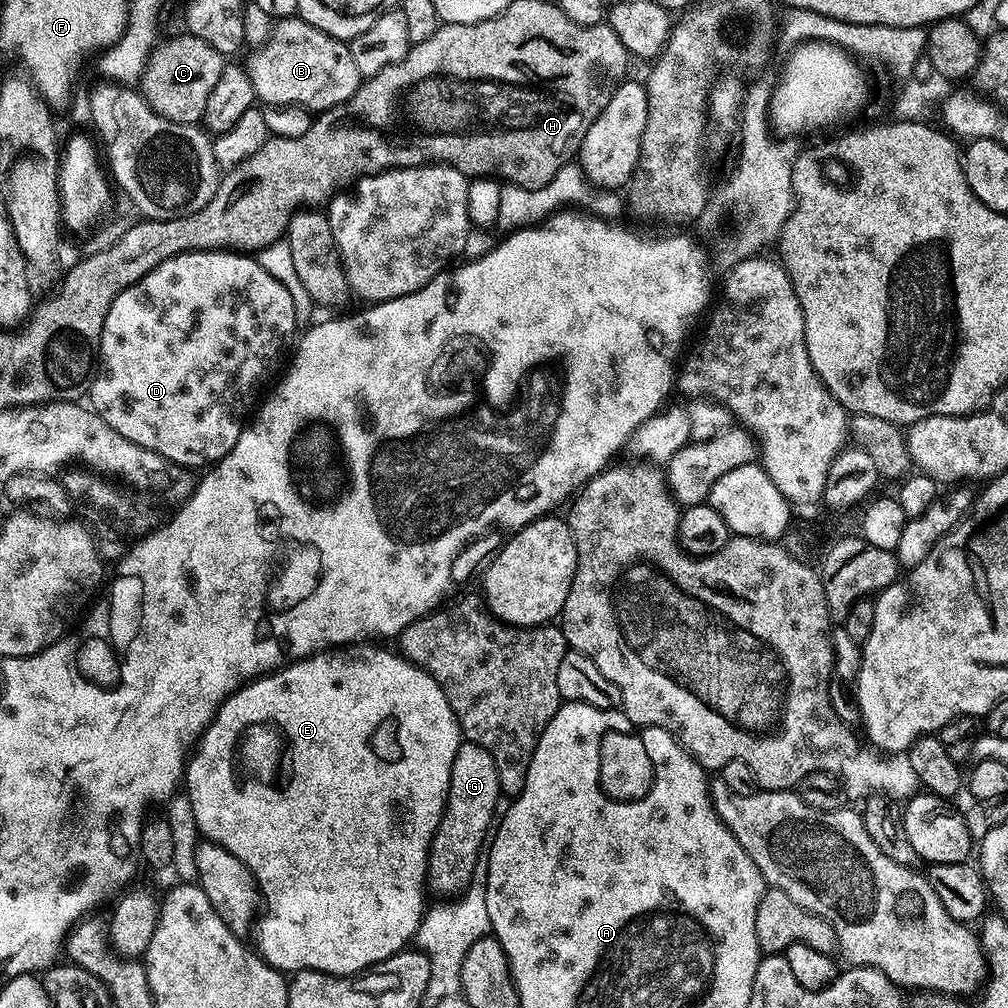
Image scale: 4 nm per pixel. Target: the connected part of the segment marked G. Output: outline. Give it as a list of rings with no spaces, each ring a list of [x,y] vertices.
[[[461,743],[454,754],[454,762],[450,770],[448,801],[444,804],[440,825],[428,851],[426,888],[429,893],[437,892],[440,895],[437,897],[452,898],[463,893],[472,883],[472,875],[476,865],[481,863],[490,829],[498,816],[496,803],[499,800],[502,800],[502,793],[494,758],[490,758],[490,754],[482,750],[482,746]]]

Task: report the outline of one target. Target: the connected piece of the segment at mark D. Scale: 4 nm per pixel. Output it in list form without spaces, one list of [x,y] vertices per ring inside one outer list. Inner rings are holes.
[[[235,250],[182,252],[174,258],[166,258],[157,268],[150,270],[150,274],[146,274],[137,284],[131,284],[126,290],[122,290],[122,294],[118,294],[118,298],[114,298],[110,314],[106,314],[106,326],[99,338],[100,359],[90,389],[90,401],[92,400],[93,404],[91,407],[96,415],[101,416],[111,428],[118,430],[118,434],[122,434],[122,438],[126,438],[135,447],[157,452],[173,465],[180,464],[176,466],[211,465],[221,460],[232,449],[234,442],[238,442],[241,432],[246,427],[246,417],[253,411],[257,401],[269,391],[273,381],[285,371],[286,361],[297,335],[296,327],[296,307],[286,286],[282,286],[282,282],[278,282],[266,270],[262,270],[259,259]]]

